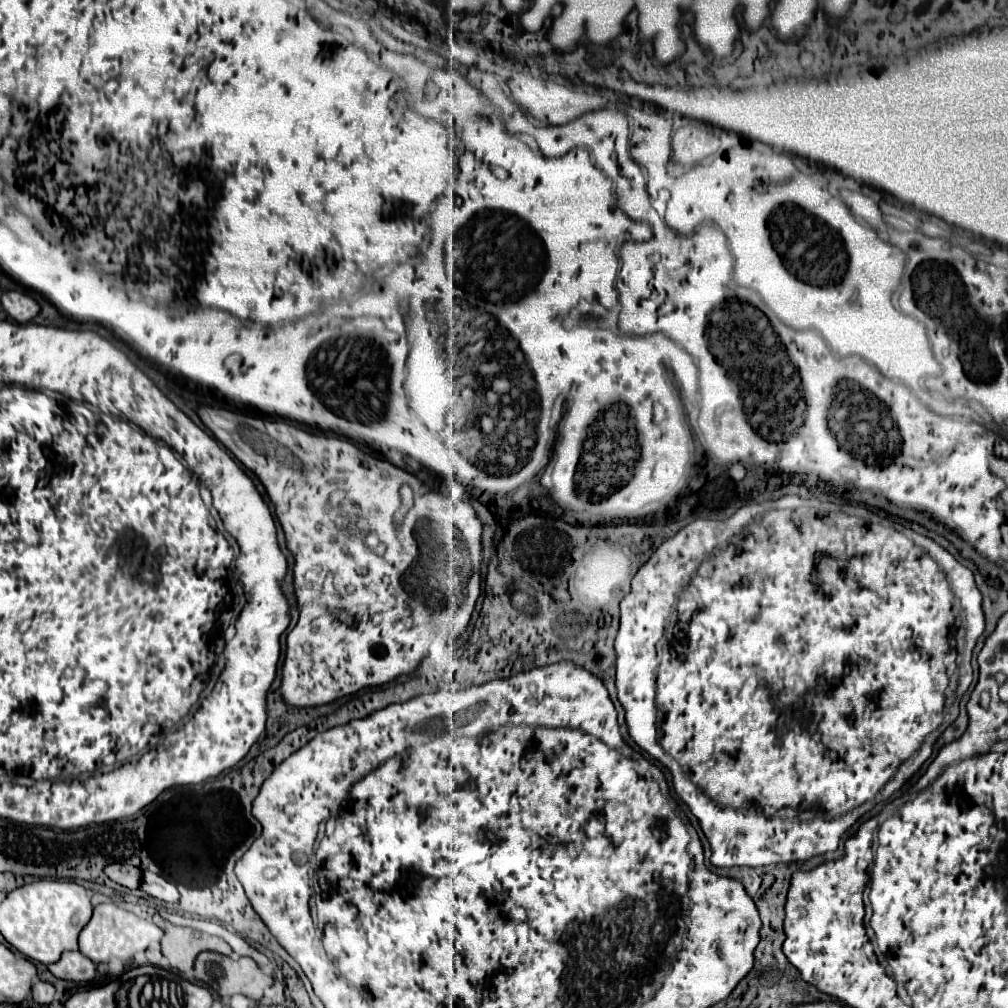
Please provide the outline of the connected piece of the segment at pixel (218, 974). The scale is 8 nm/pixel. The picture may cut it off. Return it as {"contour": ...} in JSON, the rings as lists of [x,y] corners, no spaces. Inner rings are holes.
{"contour":[[[208,951],[196,957],[194,975],[198,981],[206,983],[222,997],[242,993],[258,1001],[264,989],[272,985],[272,977],[266,975],[256,965],[256,961],[248,957],[226,957]]]}

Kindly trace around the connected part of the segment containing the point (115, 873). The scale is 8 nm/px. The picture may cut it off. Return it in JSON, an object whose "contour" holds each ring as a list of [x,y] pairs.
{"contour":[[[114,863],[106,867],[106,873],[112,881],[128,887],[128,889],[140,889],[140,867],[134,865],[126,865],[126,863]]]}

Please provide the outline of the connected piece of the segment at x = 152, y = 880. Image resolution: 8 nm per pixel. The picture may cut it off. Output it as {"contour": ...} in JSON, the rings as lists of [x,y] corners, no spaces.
{"contour":[[[144,871],[144,881],[142,881],[142,891],[160,899],[160,901],[168,901],[168,903],[176,903],[180,901],[180,893],[178,889],[166,881],[164,877],[156,875],[156,873],[150,873],[150,871]]]}

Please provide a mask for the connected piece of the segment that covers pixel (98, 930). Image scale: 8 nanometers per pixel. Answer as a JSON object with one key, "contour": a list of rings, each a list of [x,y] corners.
{"contour":[[[102,903],[102,905],[94,907],[94,915],[88,921],[88,925],[82,929],[78,943],[80,943],[80,951],[94,963],[108,963],[110,959],[130,961],[134,957],[134,953],[146,951],[150,947],[150,943],[160,941],[160,939],[162,939],[162,931],[154,923],[150,923],[126,909],[120,909],[114,903]]]}

